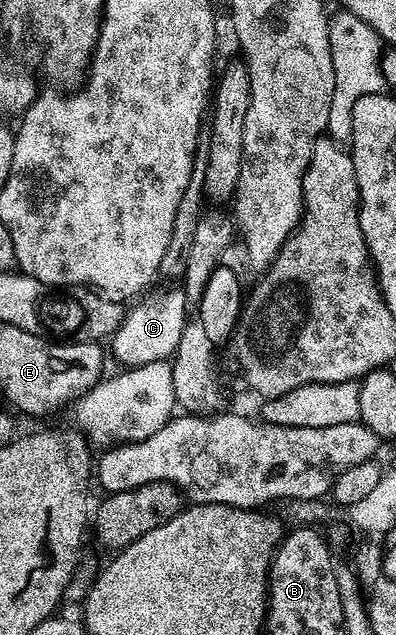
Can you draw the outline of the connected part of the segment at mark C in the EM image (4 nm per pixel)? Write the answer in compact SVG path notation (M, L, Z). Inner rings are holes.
M181 286L166 288L169 288L166 292L157 292L154 296L146 295L138 299L132 305L134 308L130 307L126 311L119 330L113 332L111 337L113 356L126 369L139 368L156 360L169 360L177 351L179 338L187 323L185 289Z

